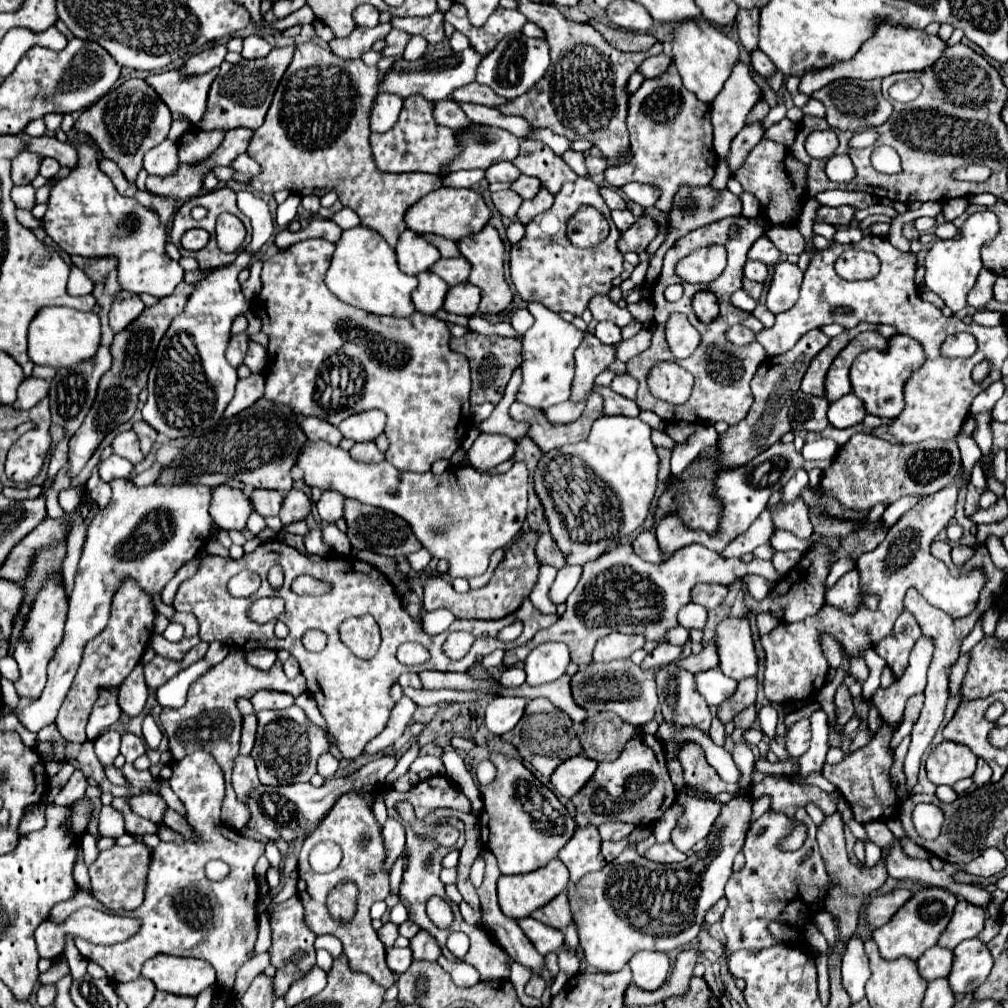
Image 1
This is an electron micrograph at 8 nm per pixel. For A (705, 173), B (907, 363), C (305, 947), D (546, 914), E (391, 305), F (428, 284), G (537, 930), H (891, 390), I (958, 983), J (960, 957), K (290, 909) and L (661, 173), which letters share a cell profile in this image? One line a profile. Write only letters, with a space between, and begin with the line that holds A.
A L
B H
C K
D
E
F
G
I J

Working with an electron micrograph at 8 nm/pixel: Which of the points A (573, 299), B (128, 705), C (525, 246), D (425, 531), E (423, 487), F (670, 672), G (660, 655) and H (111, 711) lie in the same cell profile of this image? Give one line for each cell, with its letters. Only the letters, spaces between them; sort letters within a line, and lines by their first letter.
A C
B
D E
F
G
H

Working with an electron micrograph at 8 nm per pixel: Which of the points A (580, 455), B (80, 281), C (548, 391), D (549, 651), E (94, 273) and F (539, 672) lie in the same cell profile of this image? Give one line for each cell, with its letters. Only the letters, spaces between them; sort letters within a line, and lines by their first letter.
A
B
C
D F
E

